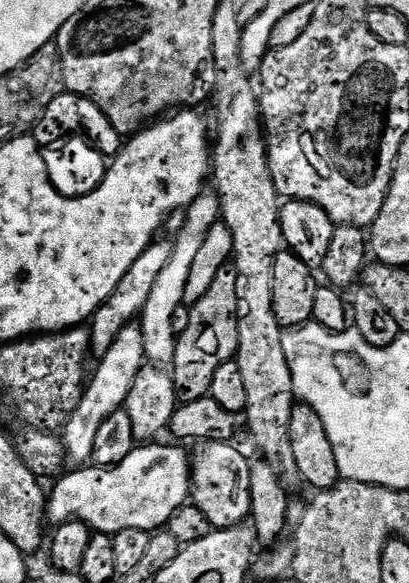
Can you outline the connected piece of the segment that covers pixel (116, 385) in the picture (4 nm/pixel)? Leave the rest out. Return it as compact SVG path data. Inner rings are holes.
M137 323L124 326L124 330L116 334L116 342L112 342L108 354L101 357L97 363L98 369L95 372L93 369L86 389L82 391L80 406L64 425L64 447L69 459L78 466L85 465L91 459L100 426L110 414L125 405L128 390L132 390L132 382L136 382L136 374L140 374L140 370L147 367L144 334L141 327Z

